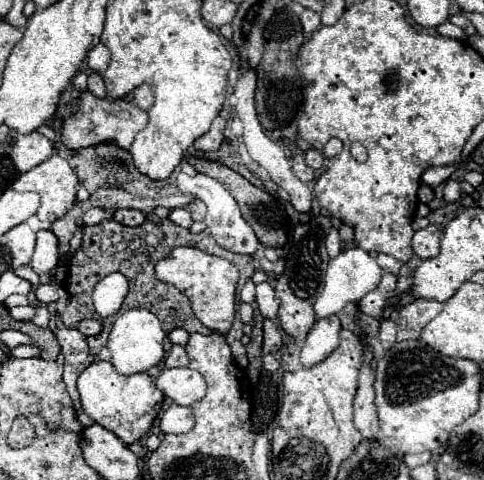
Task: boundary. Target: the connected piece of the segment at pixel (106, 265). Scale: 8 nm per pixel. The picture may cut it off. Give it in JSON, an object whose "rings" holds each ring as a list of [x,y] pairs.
{"rings":[[[105,220],[95,226],[83,228],[83,242],[81,248],[73,252],[73,258],[69,262],[69,276],[67,276],[67,290],[71,296],[71,302],[67,310],[61,314],[61,320],[69,328],[77,328],[79,320],[83,318],[97,318],[95,310],[89,310],[89,298],[95,288],[95,284],[111,274],[111,272],[123,272],[129,278],[131,290],[123,302],[121,312],[135,308],[147,308],[151,310],[159,320],[165,332],[173,328],[189,328],[189,332],[197,332],[199,328],[191,324],[199,324],[193,316],[193,310],[187,296],[173,285],[163,287],[163,282],[155,278],[155,262],[159,262],[159,224],[145,222],[143,226],[131,228],[123,226],[115,220]]]}

